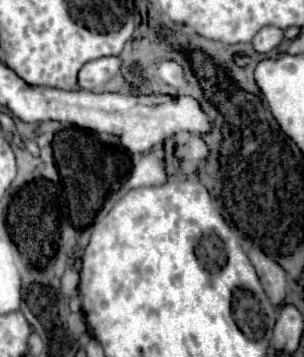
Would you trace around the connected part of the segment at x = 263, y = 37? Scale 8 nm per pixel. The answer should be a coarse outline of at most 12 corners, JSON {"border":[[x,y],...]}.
{"border":[[264,26],[252,46],[260,54],[270,54],[284,38],[284,30]]}

